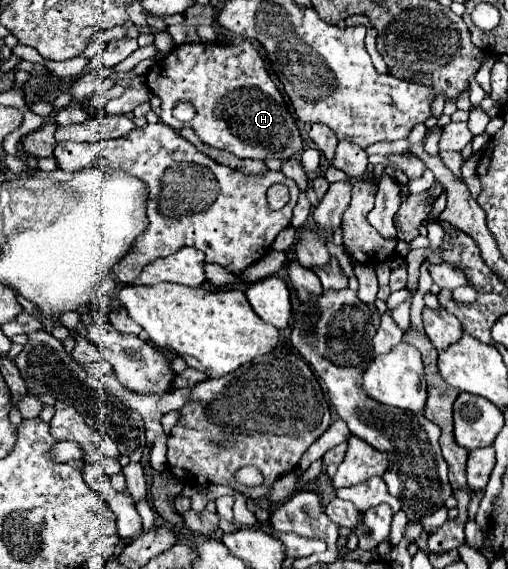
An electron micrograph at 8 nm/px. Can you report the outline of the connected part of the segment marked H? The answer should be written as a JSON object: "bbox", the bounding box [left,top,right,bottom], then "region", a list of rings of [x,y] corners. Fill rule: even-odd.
{"bbox":[146,41,302,161],"region":[[[242,41],[238,45],[178,45],[170,55],[152,65],[146,85],[162,101],[162,123],[176,131],[190,127],[210,147],[230,151],[240,159],[260,161],[270,157],[286,161],[302,151],[296,121],[290,115],[276,83],[270,79],[264,59],[252,41]],[[180,101],[190,101],[196,109],[196,117],[188,123],[182,123],[172,115],[172,109]]]}

